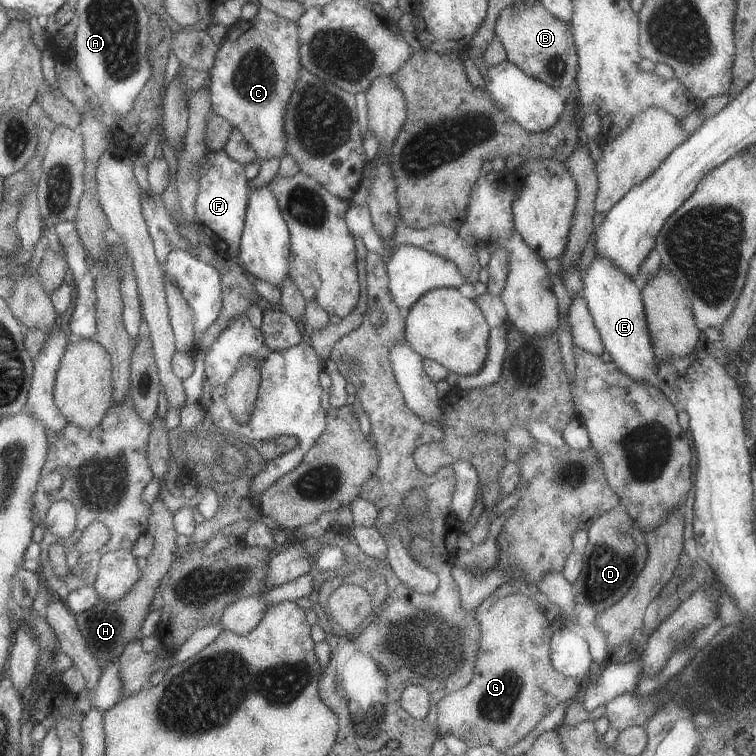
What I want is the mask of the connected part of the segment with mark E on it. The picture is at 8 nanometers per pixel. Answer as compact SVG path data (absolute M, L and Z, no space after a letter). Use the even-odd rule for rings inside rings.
M595 255L583 272L583 298L592 316L593 324L615 368L635 382L650 384L651 375L657 373L658 361L653 354L645 310L641 300L640 285L607 258Z

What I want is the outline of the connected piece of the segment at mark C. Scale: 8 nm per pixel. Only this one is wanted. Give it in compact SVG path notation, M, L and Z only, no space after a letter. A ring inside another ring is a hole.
M257 6L257 14L250 20L239 19L238 23L229 28L225 42L220 44L213 66L208 71L210 85L208 97L211 104L211 116L221 116L235 127L247 144L255 152L256 161L267 158L280 159L285 155L285 108L289 102L289 96L295 88L295 82L299 78L299 38L297 38L297 22L283 20L271 11Z

